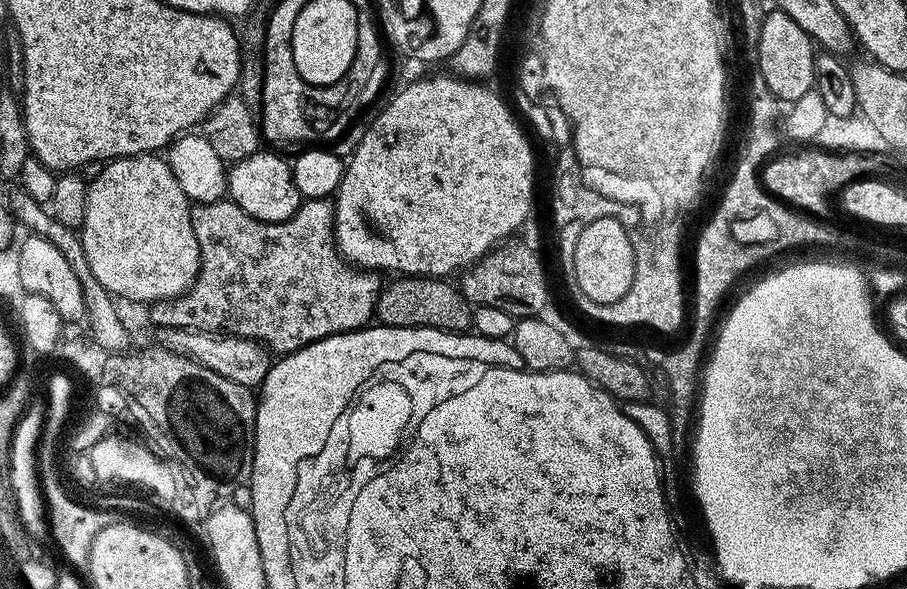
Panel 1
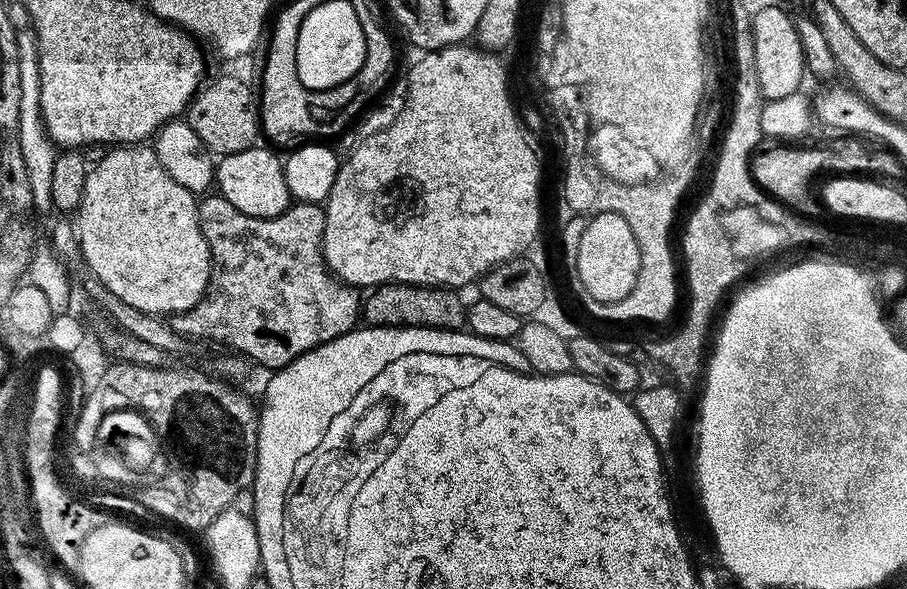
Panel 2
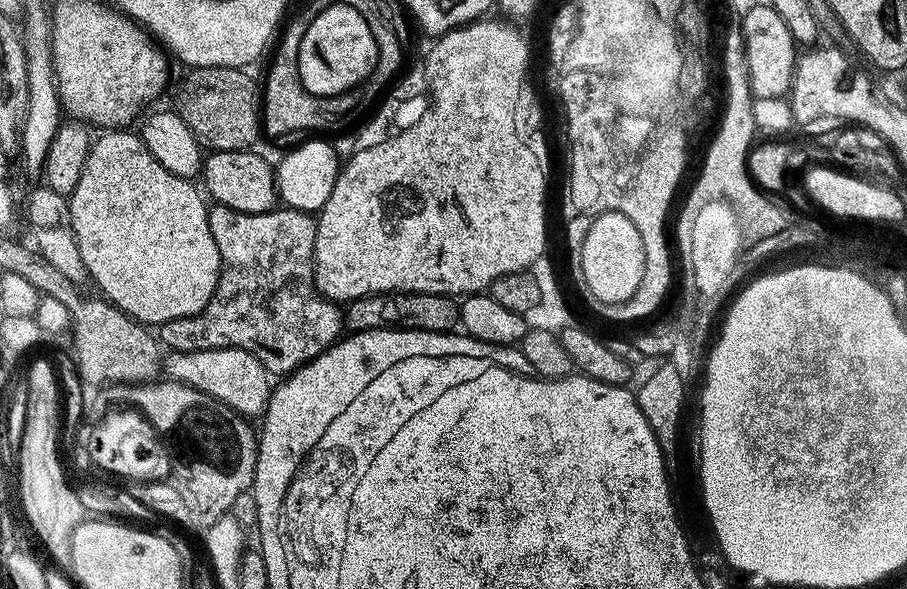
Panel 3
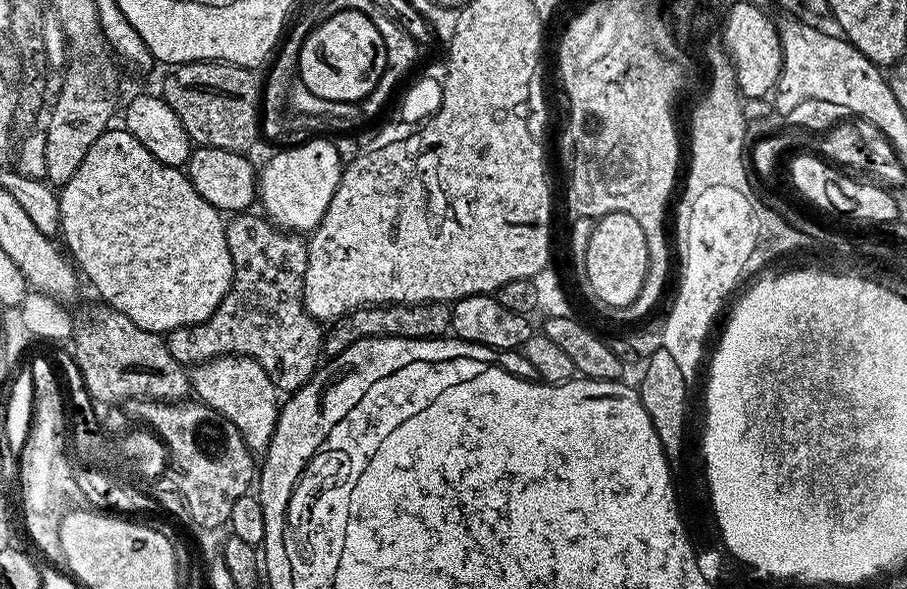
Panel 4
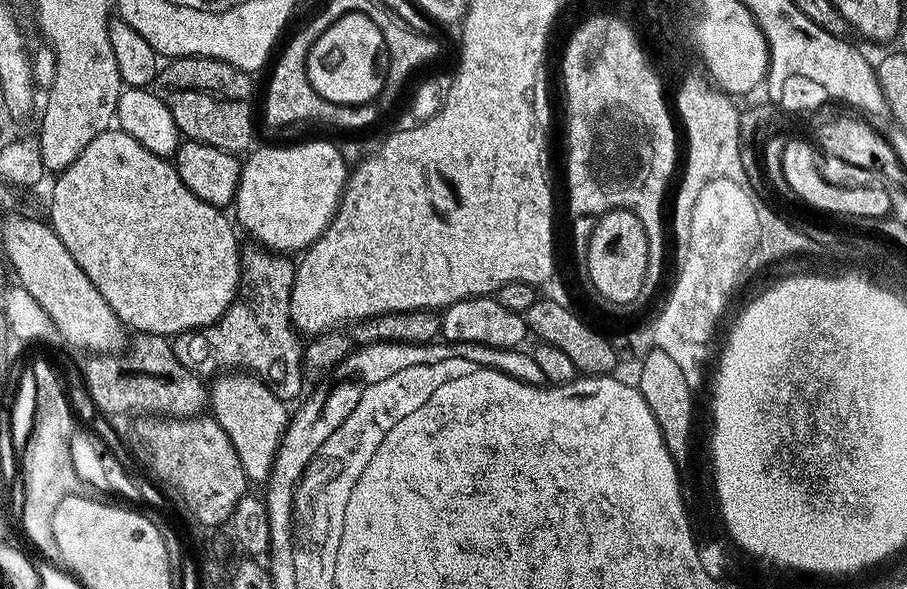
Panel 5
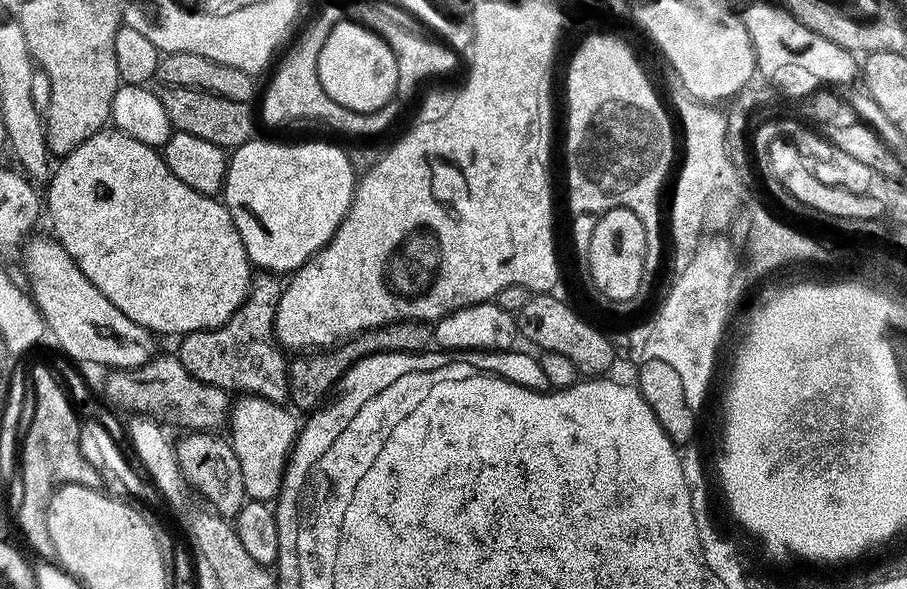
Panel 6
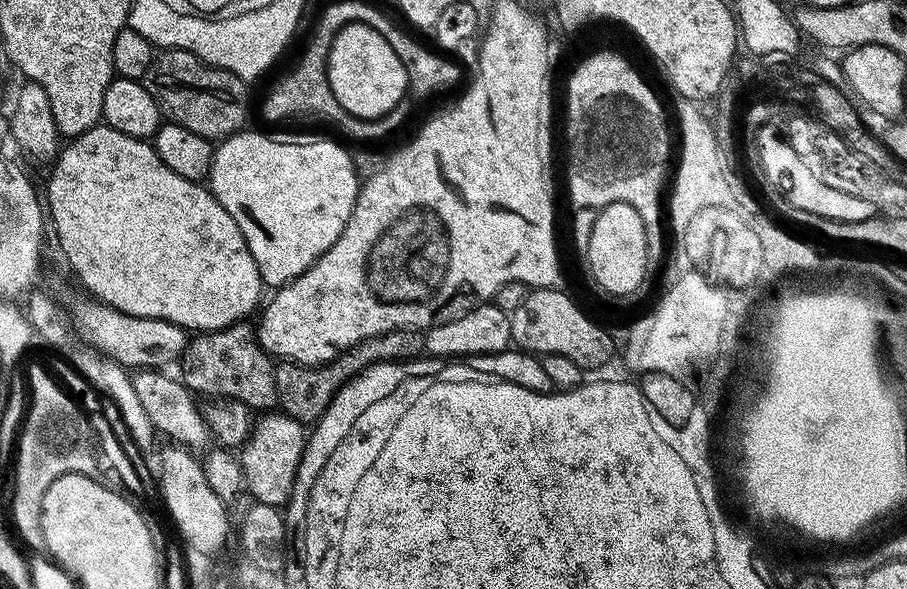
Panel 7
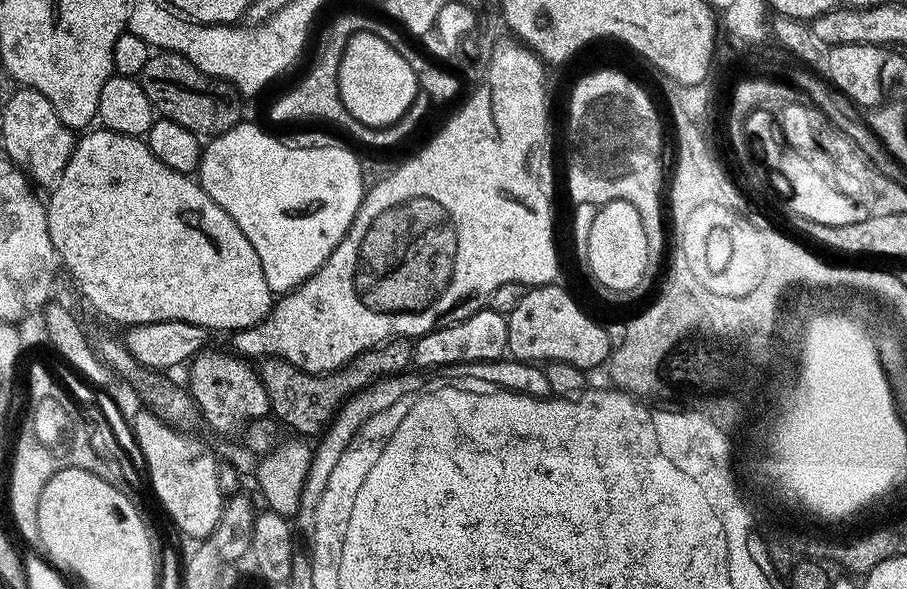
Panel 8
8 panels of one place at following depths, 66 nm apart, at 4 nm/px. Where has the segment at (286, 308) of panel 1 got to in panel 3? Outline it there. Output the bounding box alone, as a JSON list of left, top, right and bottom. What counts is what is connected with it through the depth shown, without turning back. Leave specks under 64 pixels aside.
[208,204,344,375]

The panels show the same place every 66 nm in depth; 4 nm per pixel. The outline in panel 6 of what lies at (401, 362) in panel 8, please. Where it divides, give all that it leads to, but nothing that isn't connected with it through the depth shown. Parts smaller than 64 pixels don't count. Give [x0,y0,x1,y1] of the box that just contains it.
[287,320,433,410]

